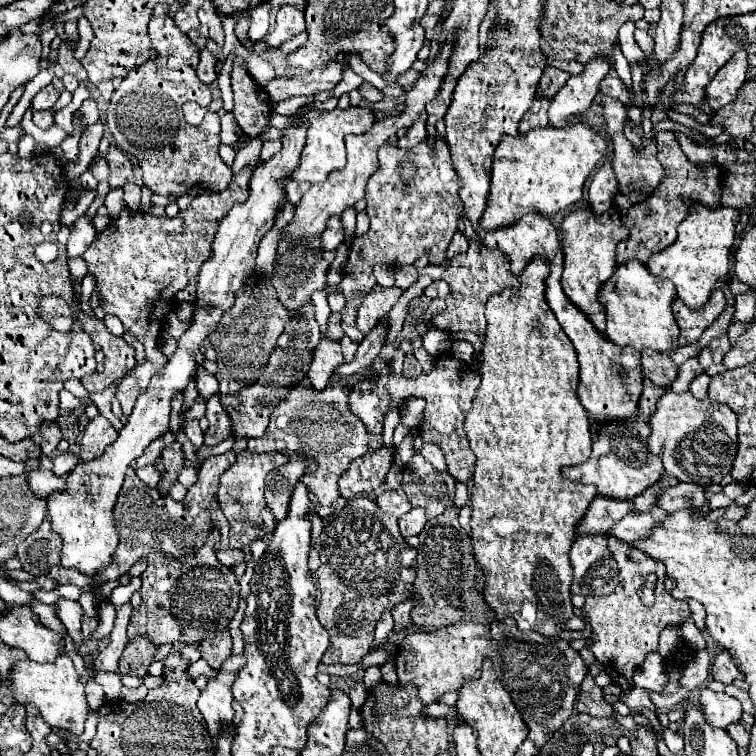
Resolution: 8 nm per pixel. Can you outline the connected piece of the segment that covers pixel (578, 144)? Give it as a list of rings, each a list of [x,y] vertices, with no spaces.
[[[582,117],[566,129],[544,127],[528,135],[504,137],[494,153],[488,205],[482,213],[480,227],[484,231],[498,231],[514,225],[528,213],[552,215],[574,205],[582,199],[584,183],[604,155],[604,137],[594,133]]]

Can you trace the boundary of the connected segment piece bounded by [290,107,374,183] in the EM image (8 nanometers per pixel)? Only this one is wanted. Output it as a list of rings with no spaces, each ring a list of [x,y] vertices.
[[[348,107],[348,109],[334,109],[334,111],[310,111],[302,117],[302,123],[308,123],[306,145],[302,149],[300,165],[290,175],[292,181],[308,181],[308,183],[322,183],[330,171],[344,169],[346,163],[346,149],[344,149],[344,135],[362,135],[374,123],[374,113],[368,107]]]

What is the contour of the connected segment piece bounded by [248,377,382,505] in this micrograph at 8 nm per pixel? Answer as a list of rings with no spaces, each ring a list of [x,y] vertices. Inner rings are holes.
[[[336,377],[318,393],[312,387],[294,387],[274,409],[264,437],[248,439],[248,449],[256,453],[290,451],[290,455],[294,455],[294,451],[304,451],[304,455],[316,459],[316,470],[301,480],[316,495],[320,505],[332,505],[340,497],[338,479],[348,469],[350,461],[368,451],[376,451],[382,445],[382,435],[370,435],[360,419],[348,409],[348,393],[350,389],[342,387]]]

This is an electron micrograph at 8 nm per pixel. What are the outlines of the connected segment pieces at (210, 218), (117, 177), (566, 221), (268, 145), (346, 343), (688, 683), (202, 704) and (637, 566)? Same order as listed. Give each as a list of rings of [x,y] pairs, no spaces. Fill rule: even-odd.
[[[256,163],[246,165],[240,173],[236,173],[236,179],[222,193],[204,193],[194,197],[190,207],[180,211],[174,219],[154,217],[144,211],[130,213],[128,209],[122,209],[118,219],[112,219],[86,249],[82,259],[88,265],[88,273],[96,279],[102,311],[116,315],[126,333],[134,335],[146,351],[144,363],[118,383],[116,399],[120,401],[124,415],[130,415],[136,397],[148,387],[150,377],[166,365],[166,355],[158,347],[164,317],[172,311],[174,295],[200,273],[200,265],[208,259],[216,225],[220,225],[218,219],[224,217],[234,203],[248,199],[248,181],[252,179],[252,169],[256,169]]]
[[[110,147],[108,153],[106,153],[106,159],[108,159],[110,169],[108,182],[111,189],[122,187],[132,177],[130,159],[118,147]]]
[[[588,207],[572,211],[560,221],[562,233],[562,249],[564,249],[564,273],[562,273],[562,287],[566,297],[592,321],[596,331],[604,333],[604,305],[598,299],[600,285],[612,277],[616,269],[616,245],[628,237],[628,229],[624,227],[620,213],[616,209],[608,209],[596,217]]]
[[[264,141],[262,145],[262,153],[260,153],[260,161],[270,159],[272,155],[276,155],[282,149],[282,141]]]
[[[344,337],[342,341],[340,341],[340,345],[342,345],[342,355],[344,355],[344,363],[348,363],[348,361],[352,361],[354,359],[354,353],[356,353],[356,349],[358,349],[358,345],[350,339],[350,337]]]
[[[706,649],[696,651],[696,655],[692,655],[692,659],[688,661],[688,665],[682,671],[680,687],[692,691],[708,679],[708,673],[710,673],[710,655],[708,655],[708,651]]]
[[[232,655],[224,661],[224,665],[218,669],[218,675],[208,679],[206,687],[200,691],[198,709],[208,725],[208,731],[212,739],[218,739],[222,733],[222,721],[234,719],[232,709],[232,683],[236,681],[236,673],[244,667],[244,655]]]
[[[610,537],[608,549],[612,557],[616,559],[618,571],[620,571],[620,585],[612,595],[602,596],[596,603],[584,603],[582,615],[584,621],[592,627],[592,637],[588,639],[588,649],[594,653],[596,661],[602,665],[602,669],[610,675],[612,683],[620,687],[622,695],[630,693],[634,687],[634,673],[642,665],[648,653],[658,651],[658,637],[666,627],[680,627],[692,613],[688,603],[682,603],[672,599],[666,591],[664,581],[666,579],[666,568],[662,563],[654,561],[646,553],[632,549],[630,545]],[[651,573],[656,573],[655,586],[656,603],[654,607],[642,605],[638,591],[644,583],[644,579]]]

